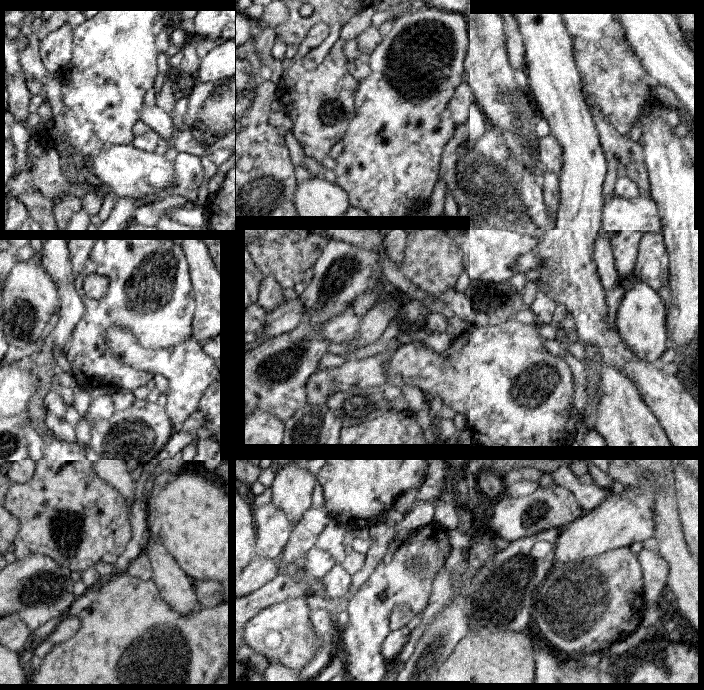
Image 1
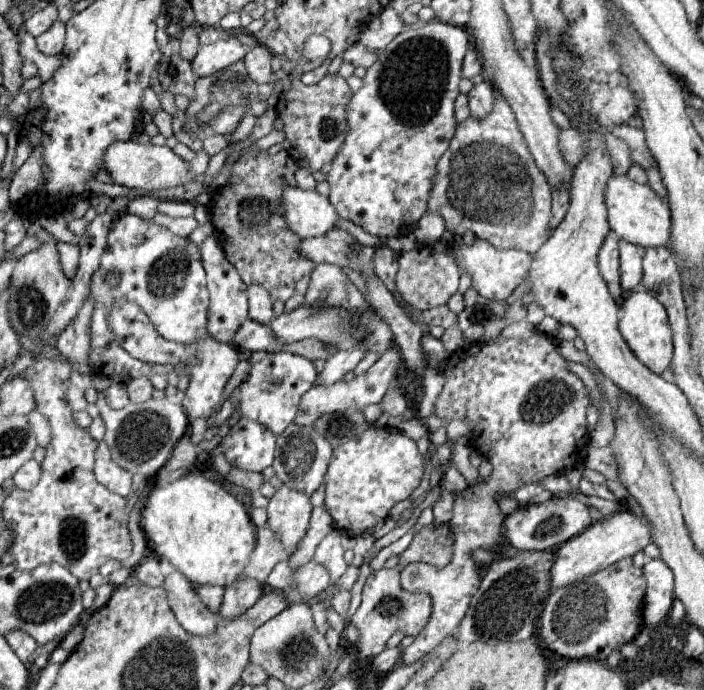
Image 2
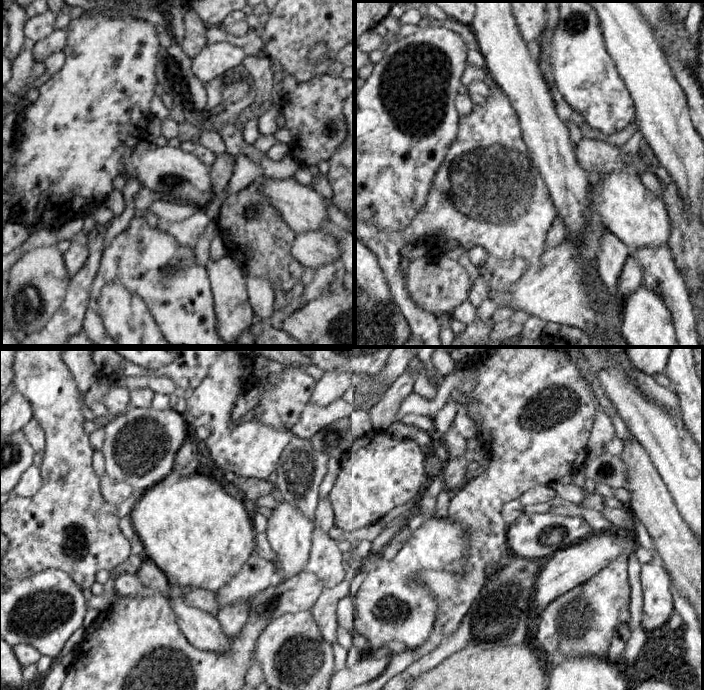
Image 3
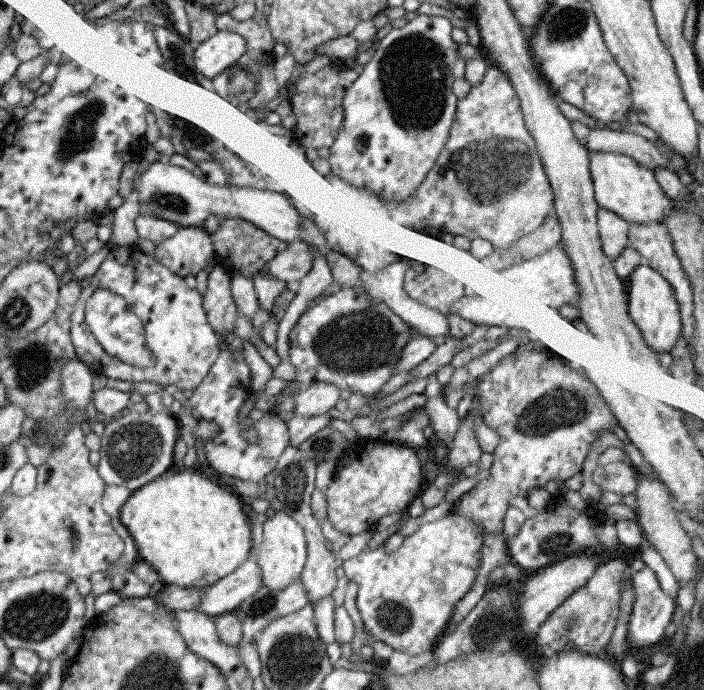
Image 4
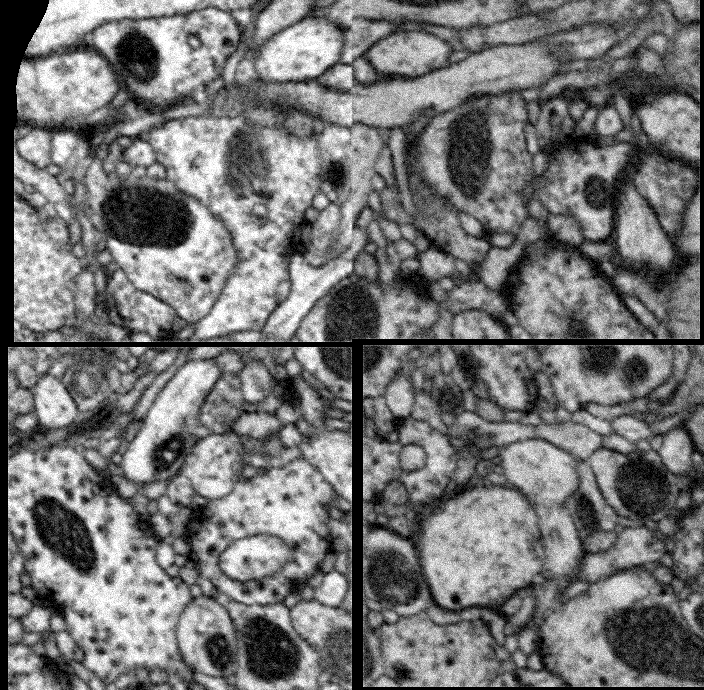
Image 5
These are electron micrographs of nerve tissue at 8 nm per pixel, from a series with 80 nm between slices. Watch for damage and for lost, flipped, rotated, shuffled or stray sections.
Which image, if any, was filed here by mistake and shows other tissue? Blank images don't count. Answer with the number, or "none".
none

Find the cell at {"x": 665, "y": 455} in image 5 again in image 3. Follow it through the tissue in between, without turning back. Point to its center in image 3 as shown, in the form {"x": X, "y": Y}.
{"x": 364, "y": 671}

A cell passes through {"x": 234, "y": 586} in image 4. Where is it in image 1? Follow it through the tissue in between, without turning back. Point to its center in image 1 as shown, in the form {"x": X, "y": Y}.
{"x": 274, "y": 527}

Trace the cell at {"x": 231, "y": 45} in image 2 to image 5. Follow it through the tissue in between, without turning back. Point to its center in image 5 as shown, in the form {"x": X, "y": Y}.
{"x": 56, "y": 408}

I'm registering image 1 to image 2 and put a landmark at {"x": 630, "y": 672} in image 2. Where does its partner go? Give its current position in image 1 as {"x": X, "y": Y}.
{"x": 623, "y": 664}

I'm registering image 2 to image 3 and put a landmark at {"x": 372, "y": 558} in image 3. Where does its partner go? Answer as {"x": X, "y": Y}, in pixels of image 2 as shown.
{"x": 375, "y": 554}

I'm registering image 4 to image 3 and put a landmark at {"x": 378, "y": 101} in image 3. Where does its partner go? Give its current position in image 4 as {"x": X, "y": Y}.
{"x": 381, "y": 87}

